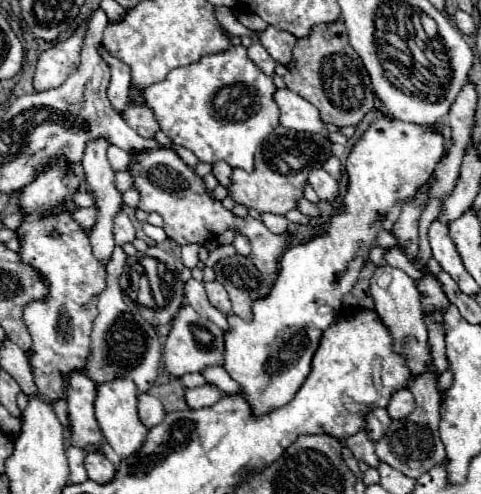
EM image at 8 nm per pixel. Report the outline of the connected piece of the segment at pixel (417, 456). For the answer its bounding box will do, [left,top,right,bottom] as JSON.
[376,374,446,478]

